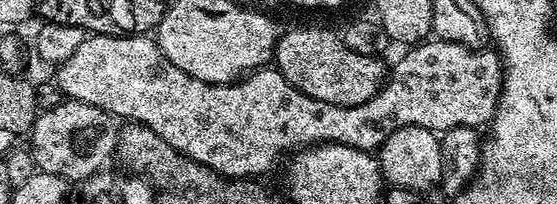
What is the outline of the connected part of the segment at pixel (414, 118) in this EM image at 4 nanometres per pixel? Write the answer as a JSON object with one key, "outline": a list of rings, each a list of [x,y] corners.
{"outline":[[[90,34],[83,41],[83,45],[79,45],[79,49],[75,49],[75,53],[71,57],[67,57],[67,61],[60,63],[56,68],[56,71],[57,83],[61,86],[62,96],[64,96],[65,99],[74,99],[80,103],[95,105],[99,109],[109,112],[110,115],[121,121],[142,123],[143,126],[151,128],[155,133],[159,133],[159,137],[163,137],[163,141],[167,141],[167,145],[171,145],[181,155],[185,156],[185,158],[194,159],[194,161],[201,164],[202,167],[209,167],[213,171],[216,171],[217,174],[224,175],[227,179],[248,179],[250,177],[265,177],[261,175],[267,174],[281,158],[284,160],[286,157],[292,156],[294,153],[304,148],[319,143],[342,143],[343,145],[354,147],[360,151],[373,153],[376,152],[378,147],[383,145],[383,141],[387,141],[387,137],[391,137],[391,133],[395,133],[395,129],[403,129],[407,125],[415,125],[416,127],[422,127],[428,131],[444,133],[447,130],[455,129],[457,126],[469,126],[481,129],[486,125],[492,124],[493,115],[497,112],[497,102],[501,96],[503,60],[496,50],[485,50],[486,49],[474,49],[467,44],[451,43],[436,37],[410,46],[408,50],[406,50],[409,52],[407,52],[394,67],[392,64],[385,84],[383,84],[381,89],[375,93],[375,97],[371,97],[369,101],[363,101],[363,105],[351,105],[350,107],[331,105],[327,101],[319,101],[318,99],[307,97],[307,93],[295,89],[295,85],[288,83],[285,78],[282,77],[281,72],[273,65],[266,65],[257,68],[255,71],[250,71],[248,75],[235,83],[208,83],[207,81],[199,81],[199,77],[191,77],[187,73],[183,73],[183,69],[179,69],[179,65],[171,65],[171,61],[167,61],[167,57],[161,52],[161,49],[157,46],[156,42],[154,42],[152,38],[144,35]]]}

